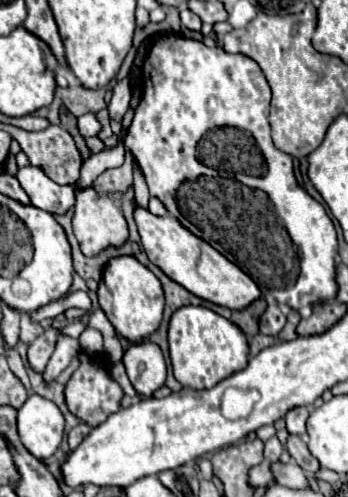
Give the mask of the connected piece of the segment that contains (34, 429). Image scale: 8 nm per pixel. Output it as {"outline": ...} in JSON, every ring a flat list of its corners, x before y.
{"outline":[[32,394,18,410,18,434,22,444,40,460,52,456,64,436,64,416,60,408]]}

